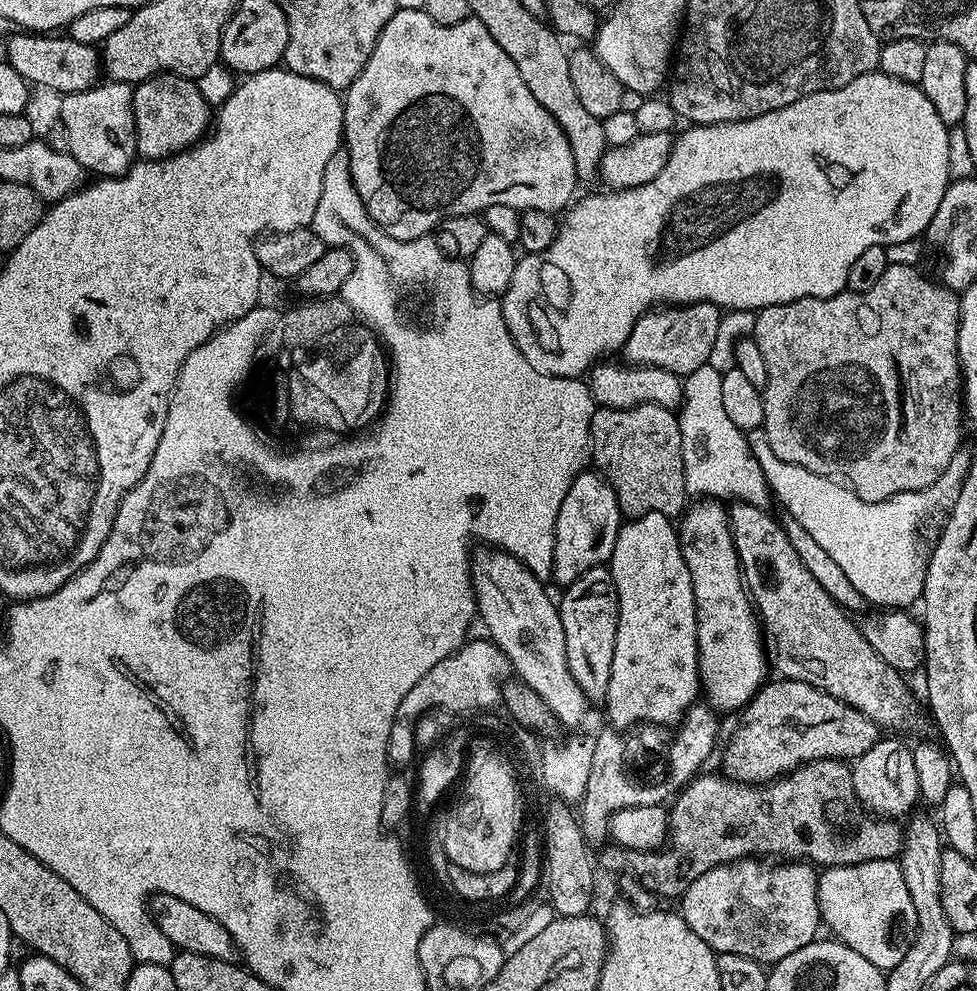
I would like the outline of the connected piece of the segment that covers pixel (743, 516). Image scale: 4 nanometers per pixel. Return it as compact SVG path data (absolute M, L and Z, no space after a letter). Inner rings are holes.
M736 502L728 508L728 525L734 538L734 546L738 550L740 570L744 574L744 583L749 597L758 613L762 625L762 639L766 645L766 656L777 668L779 675L785 680L806 682L866 714L876 723L877 728L887 730L893 728L893 733L916 732L924 724L925 713L922 704L912 697L905 677L894 666L890 666L866 642L860 633L859 623L847 611L836 604L834 598L826 594L826 590L818 584L810 571L806 570L805 563L798 558L798 553L791 546L781 521L759 504L744 504Z

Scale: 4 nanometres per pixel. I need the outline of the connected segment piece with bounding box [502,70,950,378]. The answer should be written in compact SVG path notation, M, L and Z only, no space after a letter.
M879 70L862 74L841 88L798 98L798 102L790 102L790 106L770 110L758 118L725 124L697 124L685 129L680 137L677 135L673 139L668 161L652 181L620 191L601 190L593 196L581 195L567 209L565 220L557 227L554 242L550 242L544 252L529 252L517 259L514 278L510 278L510 286L502 293L504 321L518 350L522 350L526 362L530 362L534 370L547 376L583 377L593 365L607 357L604 356L607 352L619 353L634 330L634 322L657 306L697 304L704 300L721 310L753 311L789 304L807 296L837 296L847 289L850 266L854 266L858 254L870 250L870 246L893 246L904 244L915 236L923 237L950 183L950 142L946 138L949 125L938 118L938 110L934 110L919 84L902 82Z

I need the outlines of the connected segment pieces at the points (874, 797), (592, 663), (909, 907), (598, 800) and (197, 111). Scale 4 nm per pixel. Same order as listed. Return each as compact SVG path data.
M900 738L877 740L866 754L851 761L852 781L856 797L869 812L881 818L900 818L903 812L911 813L912 806L918 802L920 787L918 774L914 771L912 748L904 745Z
M607 567L591 568L586 574L579 576L574 583L563 589L564 597L558 600L562 630L566 634L566 662L570 666L570 674L574 674L574 682L582 690L582 694L590 702L602 702L608 693L610 682L610 666L614 662L614 638L618 634L618 594L612 581L611 571Z
M895 859L867 860L857 864L834 864L825 867L819 873L816 882L816 898L820 907L820 919L825 929L829 928L831 935L845 944L850 950L862 954L866 962L881 970L891 970L902 962L906 940L896 931L900 924L911 929L916 922L914 902L910 902L910 890L906 890L906 878L902 878L902 870Z
M697 702L684 713L674 730L646 723L634 724L623 730L605 727L605 732L595 737L590 776L583 799L578 804L580 829L584 831L589 845L603 845L609 839L608 823L612 813L630 806L663 805L669 798L675 797L703 769L700 767L715 750L716 735L720 732L719 719L721 717L715 708Z
M161 74L141 80L132 89L132 113L136 119L136 151L143 159L160 160L199 144L214 120L195 79Z

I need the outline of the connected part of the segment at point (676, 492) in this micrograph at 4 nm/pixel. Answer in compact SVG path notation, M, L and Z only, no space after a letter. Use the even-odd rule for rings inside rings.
M639 404L633 408L597 407L592 413L590 460L595 471L601 473L608 485L616 491L618 506L625 517L635 518L657 512L669 518L676 518L685 511L682 430L680 417L673 409L657 404Z

